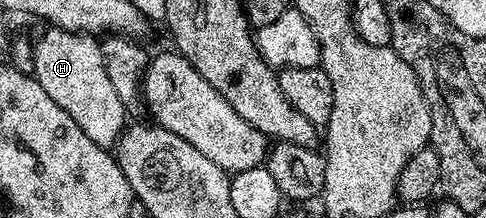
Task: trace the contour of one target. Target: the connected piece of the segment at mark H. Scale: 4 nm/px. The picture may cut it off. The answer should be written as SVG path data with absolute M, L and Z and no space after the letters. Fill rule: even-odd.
M48 28L48 31L34 42L30 59L34 77L42 88L46 88L46 96L58 104L72 117L74 124L94 140L94 144L105 148L117 145L118 139L125 129L124 110L126 104L114 92L114 84L110 84L110 76L106 76L106 64L95 37L87 33L72 34L68 30Z

